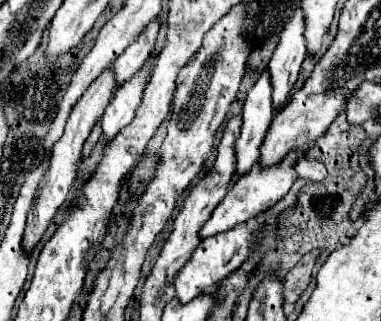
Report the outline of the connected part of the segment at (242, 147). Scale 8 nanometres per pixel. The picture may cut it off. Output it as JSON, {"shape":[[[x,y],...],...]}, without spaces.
{"shape":[[[264,69],[252,89],[248,91],[242,107],[244,123],[242,133],[236,139],[236,177],[244,175],[252,165],[258,163],[258,147],[264,141],[264,135],[272,123],[272,85],[270,71]]]}

